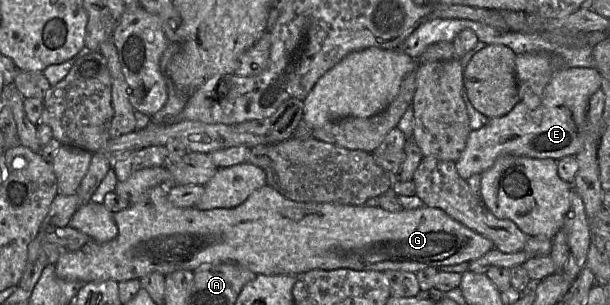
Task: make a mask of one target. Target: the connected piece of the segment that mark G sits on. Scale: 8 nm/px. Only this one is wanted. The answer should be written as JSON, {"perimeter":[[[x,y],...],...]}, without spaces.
{"perimeter":[[[267,184],[250,194],[241,205],[225,209],[200,210],[193,207],[176,207],[168,198],[166,186],[148,189],[136,203],[114,213],[118,228],[116,238],[100,243],[91,239],[82,248],[62,254],[55,262],[55,274],[64,281],[116,282],[140,279],[151,272],[167,275],[176,270],[194,271],[197,268],[224,262],[239,264],[255,274],[298,275],[309,270],[409,271],[416,273],[425,268],[470,262],[480,258],[495,246],[491,240],[450,217],[442,209],[423,206],[390,212],[380,206],[302,203],[284,197]]]}

